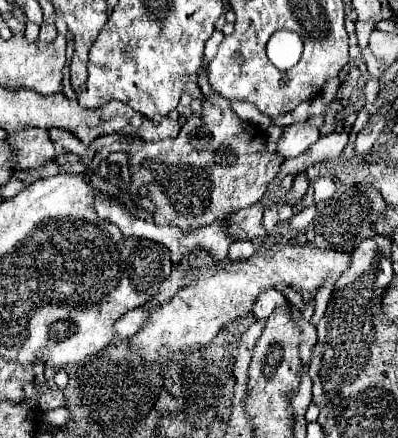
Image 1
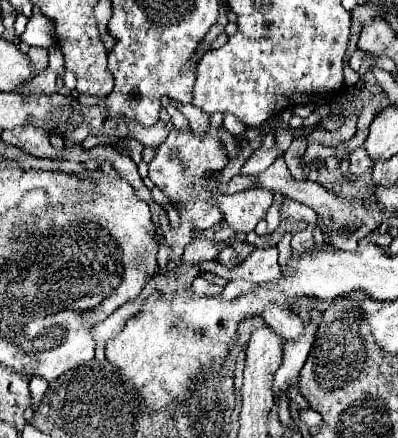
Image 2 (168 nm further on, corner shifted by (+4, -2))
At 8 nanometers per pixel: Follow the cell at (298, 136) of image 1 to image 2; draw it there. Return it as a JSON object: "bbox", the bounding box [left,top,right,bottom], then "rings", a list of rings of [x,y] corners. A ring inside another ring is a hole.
{"bbox":[241,146,277,176],"rings":[[[261,146],[261,148],[257,148],[257,150],[245,160],[245,164],[241,166],[241,174],[243,174],[243,176],[257,176],[257,174],[261,174],[263,170],[267,170],[267,168],[273,164],[275,158],[277,158],[277,148],[265,150],[265,148]]]}

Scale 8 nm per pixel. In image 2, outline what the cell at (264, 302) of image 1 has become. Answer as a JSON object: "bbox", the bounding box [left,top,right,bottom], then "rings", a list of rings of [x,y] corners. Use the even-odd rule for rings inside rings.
{"bbox":[261,306,305,342],"rings":[[[269,306],[261,316],[285,340],[293,340],[295,342],[295,340],[299,340],[305,334],[303,320],[297,314],[293,314],[291,310],[285,310],[281,306]]]}

